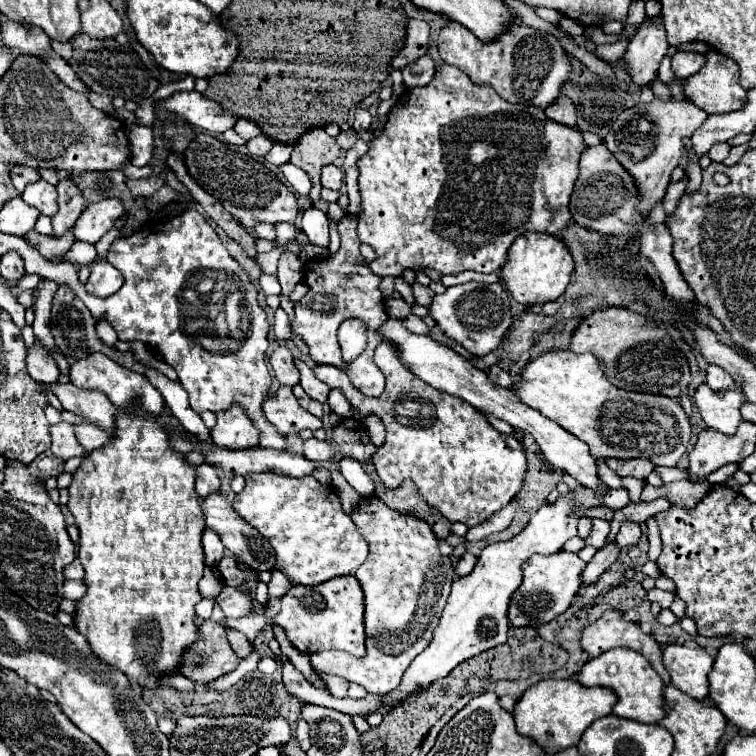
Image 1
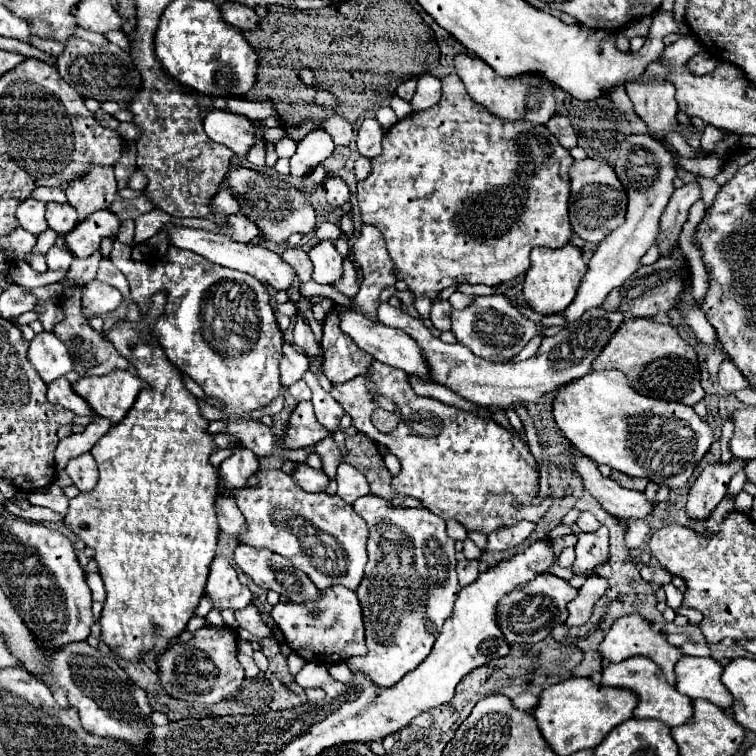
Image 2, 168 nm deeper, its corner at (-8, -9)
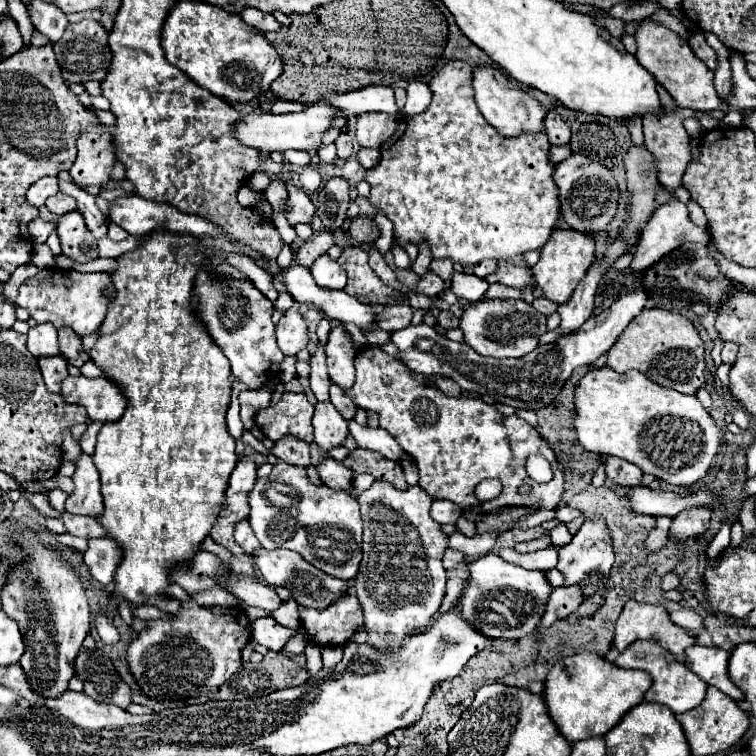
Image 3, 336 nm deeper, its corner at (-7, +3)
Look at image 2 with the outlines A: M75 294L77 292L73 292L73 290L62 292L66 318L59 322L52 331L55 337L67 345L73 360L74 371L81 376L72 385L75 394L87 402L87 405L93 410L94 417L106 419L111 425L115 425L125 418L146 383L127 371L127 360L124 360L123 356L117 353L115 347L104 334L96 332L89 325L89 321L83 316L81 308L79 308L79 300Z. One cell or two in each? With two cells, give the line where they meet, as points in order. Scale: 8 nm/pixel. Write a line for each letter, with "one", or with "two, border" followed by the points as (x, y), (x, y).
A: two, border (126, 370), (116, 368), (104, 375), (81, 377)

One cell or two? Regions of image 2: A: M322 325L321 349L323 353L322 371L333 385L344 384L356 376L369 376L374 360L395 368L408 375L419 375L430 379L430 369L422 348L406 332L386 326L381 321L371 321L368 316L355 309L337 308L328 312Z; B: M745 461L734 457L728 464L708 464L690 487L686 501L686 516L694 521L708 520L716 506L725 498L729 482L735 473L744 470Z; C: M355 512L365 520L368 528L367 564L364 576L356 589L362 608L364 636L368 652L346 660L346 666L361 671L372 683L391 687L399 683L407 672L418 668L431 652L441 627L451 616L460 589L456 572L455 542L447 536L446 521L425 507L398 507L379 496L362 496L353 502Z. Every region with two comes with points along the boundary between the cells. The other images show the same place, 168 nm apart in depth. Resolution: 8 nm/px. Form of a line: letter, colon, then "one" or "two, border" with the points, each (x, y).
A: two, border (336, 311), (338, 314), (338, 327), (374, 359)
B: one
C: one

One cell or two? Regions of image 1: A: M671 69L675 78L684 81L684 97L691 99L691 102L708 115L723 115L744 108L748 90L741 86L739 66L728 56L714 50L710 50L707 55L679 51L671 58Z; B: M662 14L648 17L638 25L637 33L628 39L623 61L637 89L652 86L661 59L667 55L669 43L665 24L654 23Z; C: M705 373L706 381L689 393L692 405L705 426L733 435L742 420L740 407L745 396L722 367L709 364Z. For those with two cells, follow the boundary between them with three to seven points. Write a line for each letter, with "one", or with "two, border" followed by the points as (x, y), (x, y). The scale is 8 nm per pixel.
A: two, border (706, 55), (704, 65), (697, 72), (683, 80)
B: one
C: two, border (705, 381), (712, 390), (722, 390), (734, 385)

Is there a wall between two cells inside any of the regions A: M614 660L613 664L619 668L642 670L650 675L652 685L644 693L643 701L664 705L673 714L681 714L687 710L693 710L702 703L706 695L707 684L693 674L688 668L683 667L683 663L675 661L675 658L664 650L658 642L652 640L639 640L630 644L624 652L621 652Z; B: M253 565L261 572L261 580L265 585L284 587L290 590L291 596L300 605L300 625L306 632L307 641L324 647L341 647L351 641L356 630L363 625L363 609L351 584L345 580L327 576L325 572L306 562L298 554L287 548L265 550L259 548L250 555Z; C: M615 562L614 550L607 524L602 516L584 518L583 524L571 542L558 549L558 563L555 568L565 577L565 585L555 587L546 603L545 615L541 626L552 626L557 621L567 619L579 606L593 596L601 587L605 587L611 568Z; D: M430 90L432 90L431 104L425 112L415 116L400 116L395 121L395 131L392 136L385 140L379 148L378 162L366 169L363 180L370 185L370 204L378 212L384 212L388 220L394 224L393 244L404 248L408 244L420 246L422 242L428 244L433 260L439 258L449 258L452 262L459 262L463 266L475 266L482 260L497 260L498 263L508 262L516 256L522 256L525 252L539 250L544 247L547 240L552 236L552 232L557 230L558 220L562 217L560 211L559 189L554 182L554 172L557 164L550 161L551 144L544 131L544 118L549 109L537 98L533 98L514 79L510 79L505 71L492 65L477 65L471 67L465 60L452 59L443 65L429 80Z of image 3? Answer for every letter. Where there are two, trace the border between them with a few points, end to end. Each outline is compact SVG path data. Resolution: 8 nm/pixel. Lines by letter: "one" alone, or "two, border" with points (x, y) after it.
A: one
B: two, border (351, 589), (343, 592), (325, 607), (300, 605)
C: two, border (564, 585), (576, 583), (581, 588), (585, 598)
D: two, border (472, 67), (470, 83), (475, 104), (491, 125), (507, 136), (521, 131), (543, 131)

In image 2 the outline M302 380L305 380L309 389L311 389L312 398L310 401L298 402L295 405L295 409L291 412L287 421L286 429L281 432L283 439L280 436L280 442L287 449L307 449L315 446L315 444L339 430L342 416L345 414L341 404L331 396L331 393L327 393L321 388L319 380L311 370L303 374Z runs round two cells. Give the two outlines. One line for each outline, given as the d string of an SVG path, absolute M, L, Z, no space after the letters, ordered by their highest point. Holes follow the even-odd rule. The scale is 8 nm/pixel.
M309 370L303 374L302 380L305 380L309 389L311 389L311 405L314 409L316 420L327 429L329 433L337 432L340 428L342 416L345 414L341 404L327 393L315 374Z
M303 401L295 405L286 429L281 434L283 439L280 436L280 442L287 449L307 449L315 446L331 433L316 420L311 401Z

